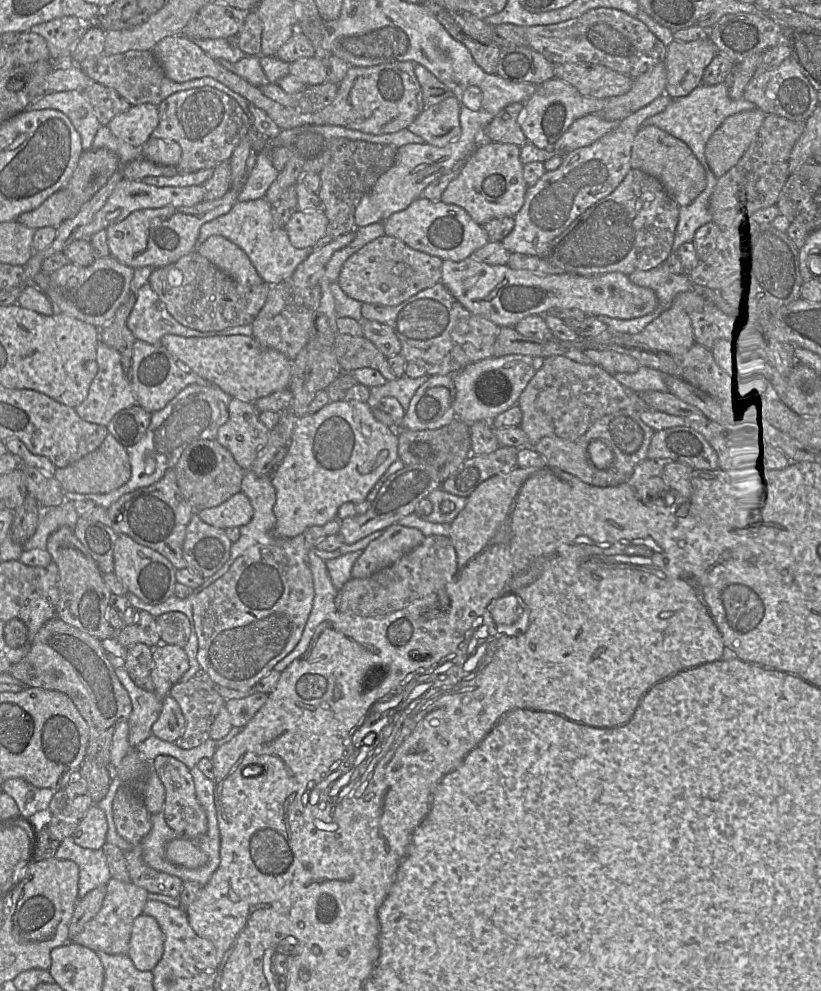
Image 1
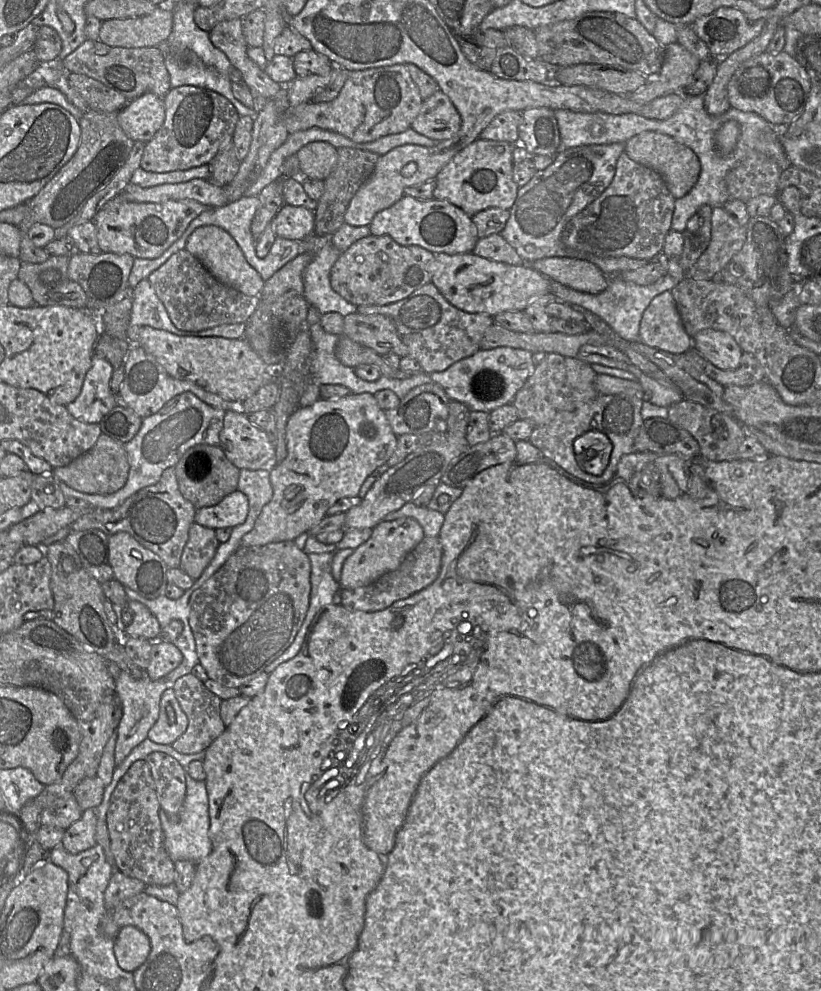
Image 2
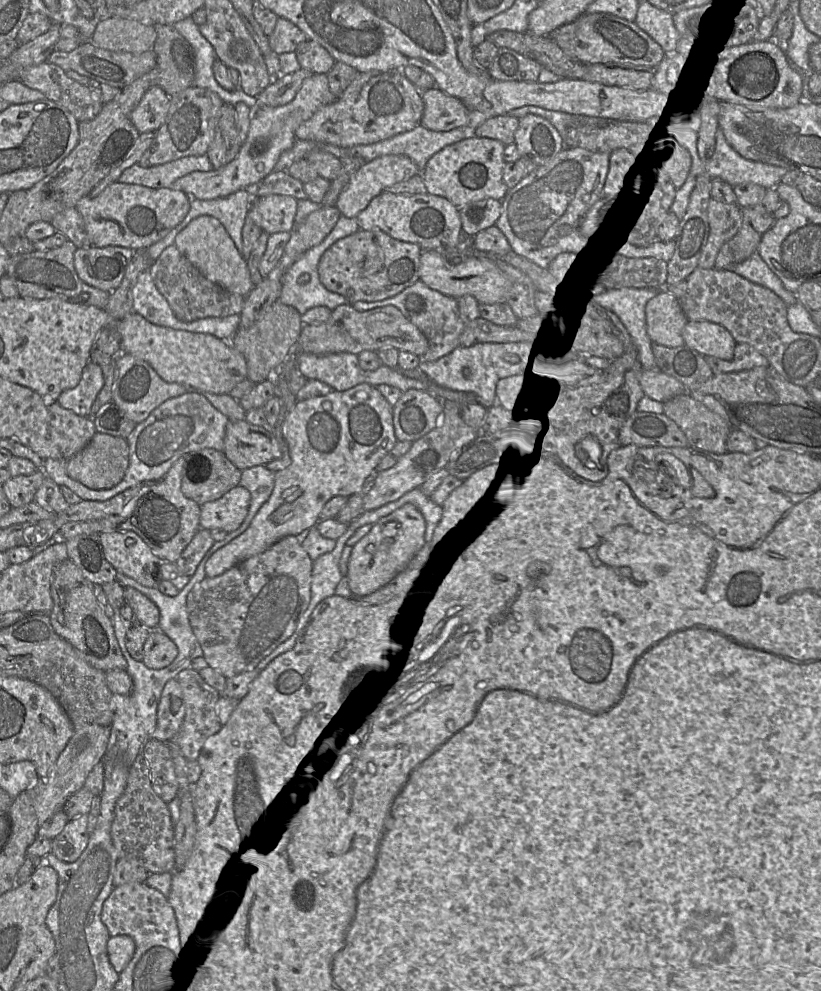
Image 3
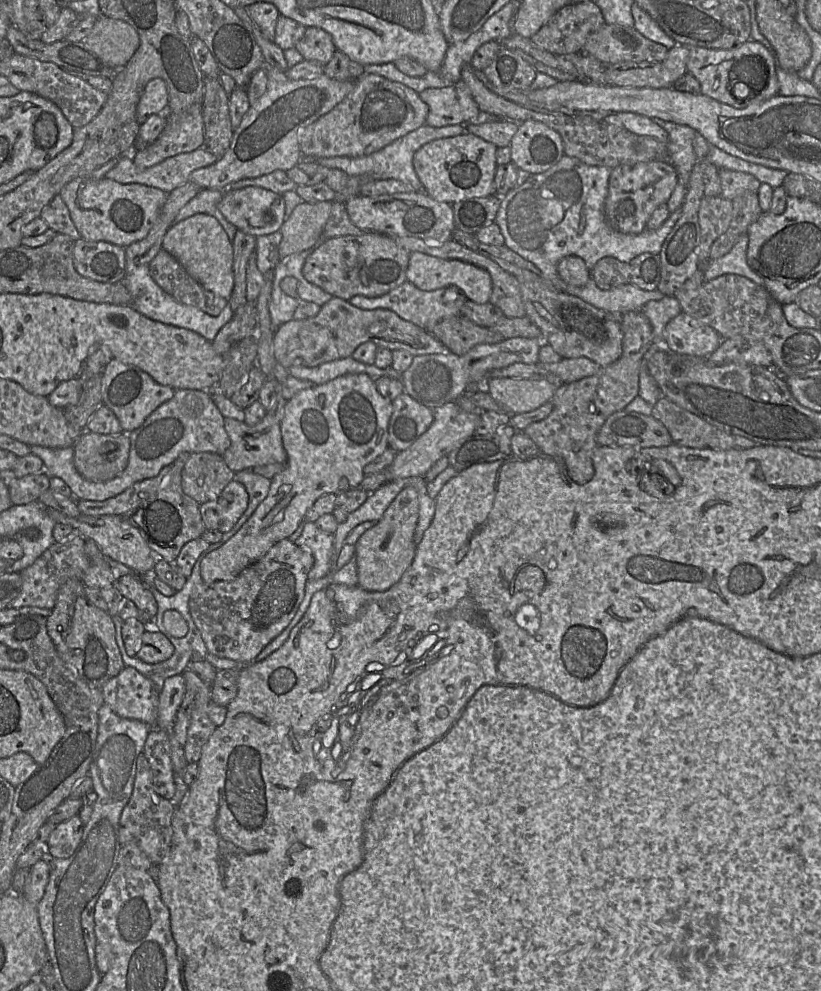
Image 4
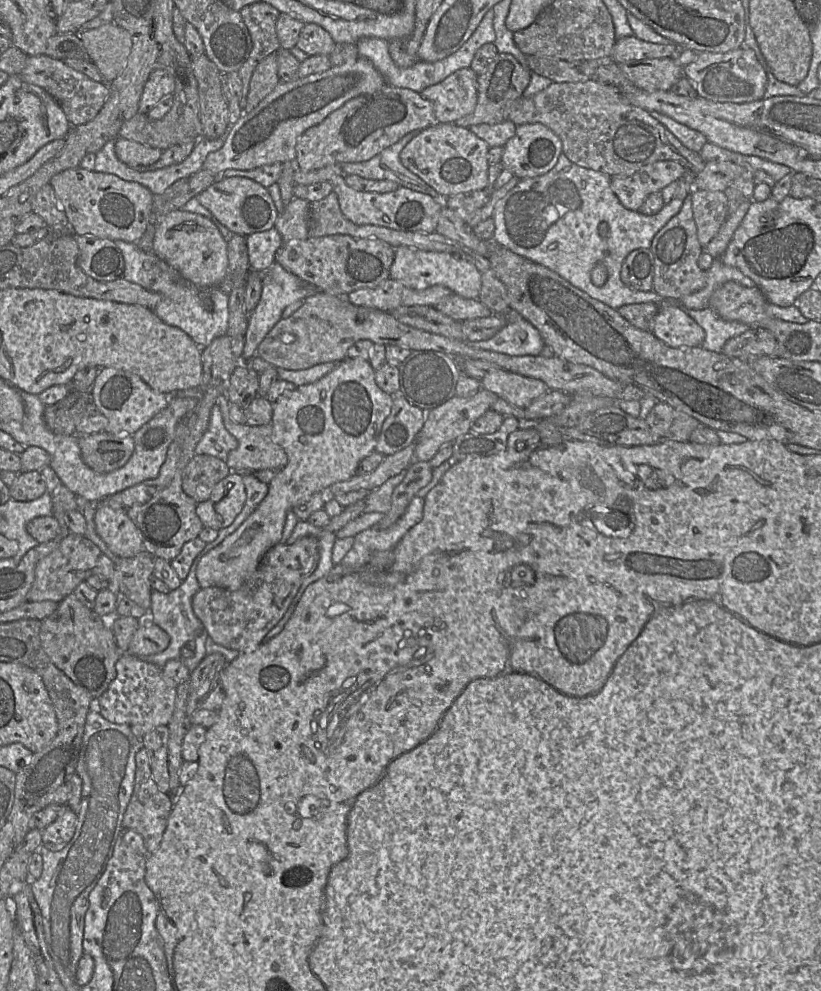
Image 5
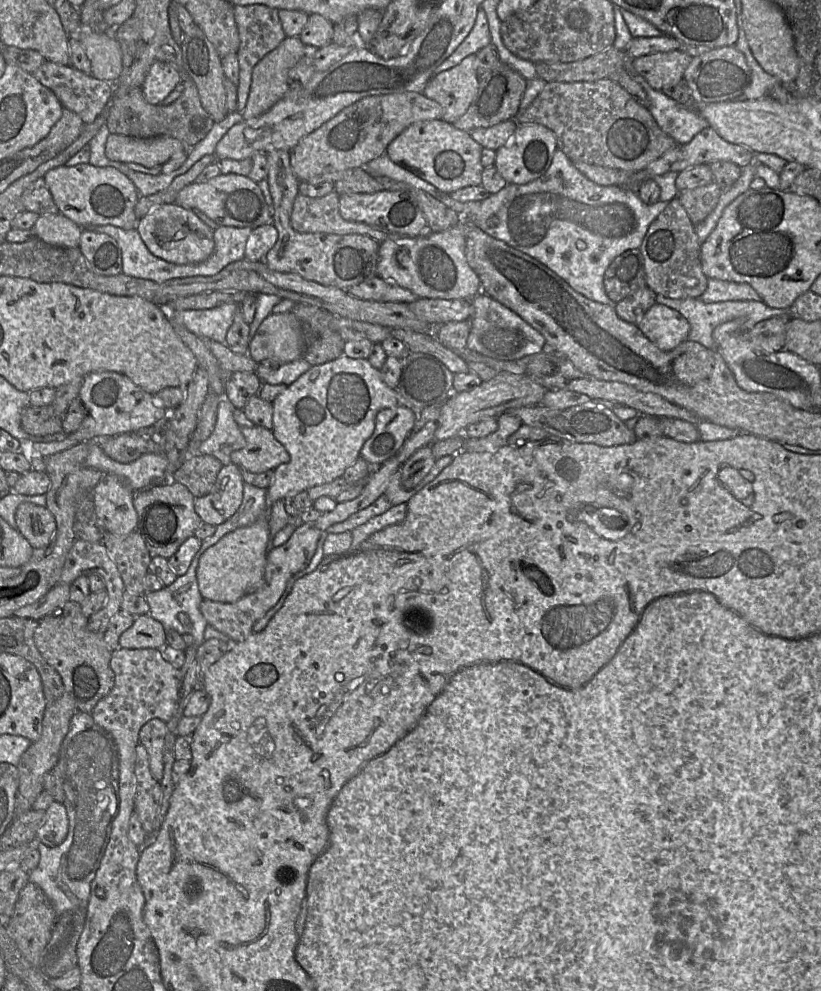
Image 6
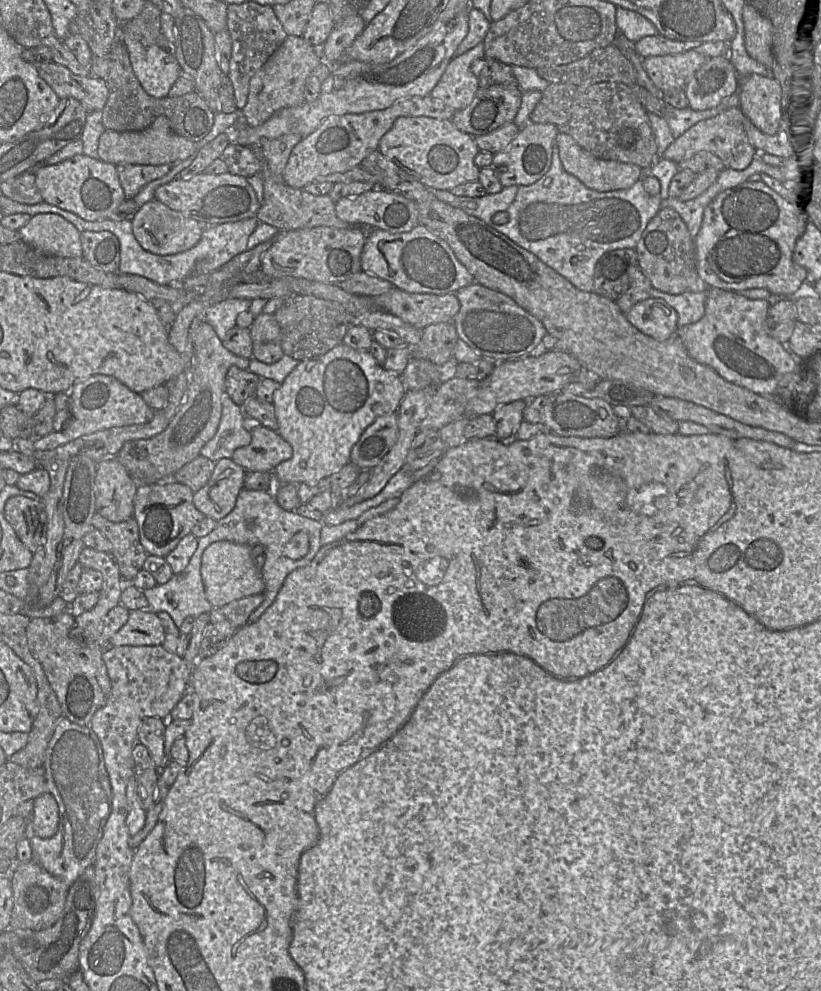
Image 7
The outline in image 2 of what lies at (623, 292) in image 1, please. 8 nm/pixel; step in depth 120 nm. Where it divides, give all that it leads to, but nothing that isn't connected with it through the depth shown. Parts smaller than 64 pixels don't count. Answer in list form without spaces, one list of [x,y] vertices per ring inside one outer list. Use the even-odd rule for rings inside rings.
[[[472,252],[435,254],[431,283],[453,306],[469,313],[483,313],[491,317],[504,311],[524,311],[535,298],[550,291],[550,279],[528,264],[510,265],[488,260]]]

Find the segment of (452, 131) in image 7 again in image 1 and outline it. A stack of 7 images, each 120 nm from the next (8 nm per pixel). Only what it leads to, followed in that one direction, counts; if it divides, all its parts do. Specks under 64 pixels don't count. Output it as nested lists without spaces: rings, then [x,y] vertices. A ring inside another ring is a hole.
[[[484,139],[465,159],[458,175],[443,192],[441,201],[461,206],[480,225],[494,218],[514,217],[524,204],[528,188],[523,177],[520,147]]]

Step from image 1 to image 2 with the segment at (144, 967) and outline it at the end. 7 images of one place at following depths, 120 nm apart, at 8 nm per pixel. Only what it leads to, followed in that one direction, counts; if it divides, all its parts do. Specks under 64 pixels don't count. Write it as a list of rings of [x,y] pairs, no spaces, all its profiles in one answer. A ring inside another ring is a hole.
[[[125,926],[120,929],[114,939],[114,954],[119,967],[125,971],[134,972],[148,958],[151,950],[149,937],[135,926]]]

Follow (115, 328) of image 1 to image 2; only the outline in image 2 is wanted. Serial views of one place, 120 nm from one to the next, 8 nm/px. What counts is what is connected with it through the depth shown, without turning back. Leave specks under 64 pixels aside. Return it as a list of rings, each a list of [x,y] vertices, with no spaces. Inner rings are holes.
[[[102,332],[97,340],[95,354],[105,358],[112,365],[111,391],[117,396],[125,376],[128,355],[132,349],[128,336],[117,338]]]

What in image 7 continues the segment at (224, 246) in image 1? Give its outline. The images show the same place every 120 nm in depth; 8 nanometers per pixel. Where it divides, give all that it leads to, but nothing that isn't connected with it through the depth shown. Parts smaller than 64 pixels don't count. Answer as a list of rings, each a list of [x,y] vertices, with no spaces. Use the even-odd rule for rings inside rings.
[[[154,198],[144,203],[131,221],[136,240],[144,250],[156,255],[177,254],[192,248],[201,239],[204,229],[197,220],[169,208]]]

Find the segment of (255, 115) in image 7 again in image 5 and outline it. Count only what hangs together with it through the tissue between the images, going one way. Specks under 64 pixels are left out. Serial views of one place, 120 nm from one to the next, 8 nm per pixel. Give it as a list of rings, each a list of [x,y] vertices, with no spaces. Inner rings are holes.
[[[277,51],[264,58],[255,68],[243,113],[251,112],[280,82]]]

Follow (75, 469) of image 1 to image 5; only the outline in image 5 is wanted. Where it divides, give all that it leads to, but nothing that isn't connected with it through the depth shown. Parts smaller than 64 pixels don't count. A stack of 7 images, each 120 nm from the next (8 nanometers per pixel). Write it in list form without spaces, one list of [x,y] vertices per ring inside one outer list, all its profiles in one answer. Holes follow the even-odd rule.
[[[101,432],[78,436],[83,462],[98,473],[109,473],[123,467],[135,449],[131,434]]]

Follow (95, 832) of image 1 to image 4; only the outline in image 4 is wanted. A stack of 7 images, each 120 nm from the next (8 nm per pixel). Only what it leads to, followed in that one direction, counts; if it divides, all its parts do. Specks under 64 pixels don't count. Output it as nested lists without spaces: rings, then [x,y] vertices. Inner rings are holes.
[[[78,815],[56,825],[48,838],[46,851],[58,859],[69,858],[80,844],[83,828]]]

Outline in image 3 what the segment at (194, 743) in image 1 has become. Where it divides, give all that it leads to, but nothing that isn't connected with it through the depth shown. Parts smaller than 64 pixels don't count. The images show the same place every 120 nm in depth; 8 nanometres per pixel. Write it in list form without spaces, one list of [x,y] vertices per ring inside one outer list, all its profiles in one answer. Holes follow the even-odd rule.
[[[192,668],[181,671],[176,679],[181,686],[185,702],[185,717],[181,729],[177,734],[177,743],[183,756],[188,761],[195,761],[198,759],[207,739],[222,728],[222,724],[216,713],[216,704],[221,694],[208,685],[199,675],[198,671]]]

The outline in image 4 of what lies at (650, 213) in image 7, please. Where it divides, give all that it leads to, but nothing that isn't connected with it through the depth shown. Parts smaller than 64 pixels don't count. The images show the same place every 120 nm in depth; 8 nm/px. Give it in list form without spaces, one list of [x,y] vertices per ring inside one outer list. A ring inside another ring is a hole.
[[[564,154],[548,170],[531,174],[522,185],[512,188],[502,196],[495,223],[504,237],[504,245],[533,263],[554,288],[620,316],[628,311],[641,310],[647,302],[661,300],[665,295],[658,289],[646,291],[633,284],[624,284],[605,291],[596,285],[592,277],[584,286],[573,286],[560,278],[557,270],[559,261],[570,255],[580,257],[591,273],[595,264],[604,257],[629,262],[642,253],[659,255],[665,238],[682,214],[687,188],[677,183],[667,207],[669,217],[660,228],[645,228],[638,234],[625,234],[612,229],[605,220],[604,205],[610,172],[609,167],[591,166]]]

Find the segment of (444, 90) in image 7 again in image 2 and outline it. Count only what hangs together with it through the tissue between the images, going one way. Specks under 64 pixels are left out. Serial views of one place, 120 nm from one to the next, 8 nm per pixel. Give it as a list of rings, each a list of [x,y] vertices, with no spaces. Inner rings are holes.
[[[442,91],[423,100],[410,128],[437,142],[448,140],[461,128],[461,116],[454,103]]]

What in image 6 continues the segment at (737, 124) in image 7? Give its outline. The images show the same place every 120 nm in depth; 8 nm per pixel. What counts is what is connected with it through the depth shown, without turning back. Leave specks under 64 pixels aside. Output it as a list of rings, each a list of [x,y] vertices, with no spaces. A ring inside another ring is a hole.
[[[710,126],[700,131],[687,144],[678,145],[644,169],[650,178],[667,172],[682,172],[696,165],[715,161],[732,162],[740,168],[754,163],[754,152],[724,140]]]

